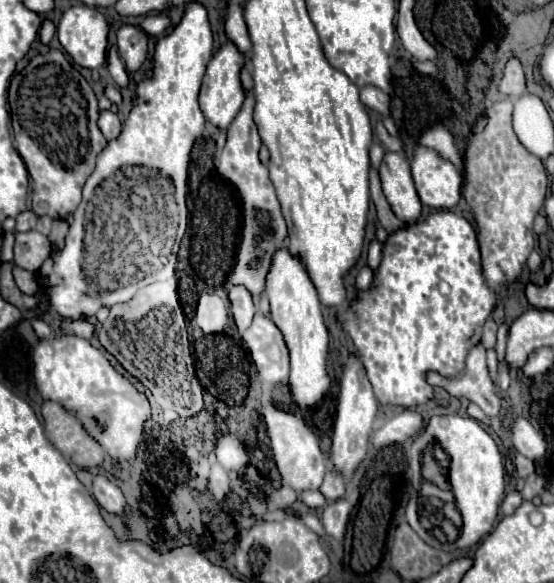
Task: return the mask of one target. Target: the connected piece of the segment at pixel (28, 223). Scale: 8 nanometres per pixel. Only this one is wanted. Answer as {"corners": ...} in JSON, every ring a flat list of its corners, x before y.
{"corners":[[23,211,17,215,17,231,31,231,35,229,37,215,33,211]]}

